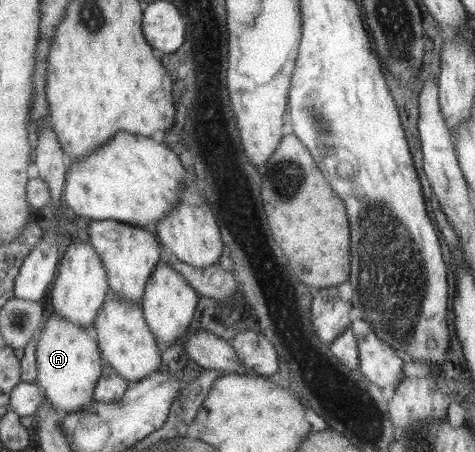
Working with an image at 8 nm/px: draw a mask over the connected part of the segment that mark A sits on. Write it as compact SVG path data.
M52 312L45 321L45 327L38 335L35 347L35 383L43 391L44 397L65 413L75 413L93 400L93 388L101 375L101 353L96 338L90 329L81 329L75 323L65 321Z

